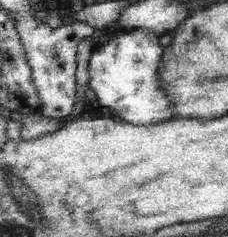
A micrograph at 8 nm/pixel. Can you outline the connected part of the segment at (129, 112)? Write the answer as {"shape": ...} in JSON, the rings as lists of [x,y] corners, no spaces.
{"shape":[[[138,30],[120,32],[112,36],[109,44],[94,47],[93,54],[89,59],[89,87],[96,92],[99,103],[103,107],[110,108],[119,120],[134,125],[170,120],[171,115],[167,114],[167,107],[164,107],[163,95],[156,91],[155,68],[164,49],[158,44],[159,35],[151,31]]]}

